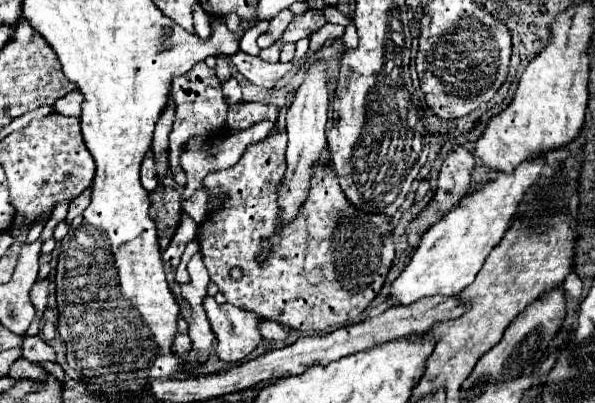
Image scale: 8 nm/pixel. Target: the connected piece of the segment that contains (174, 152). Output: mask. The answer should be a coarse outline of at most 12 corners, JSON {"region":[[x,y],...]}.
{"region":[[195,64],[171,84],[175,128],[169,164],[179,164],[193,136],[227,130],[227,100],[215,70]]}

